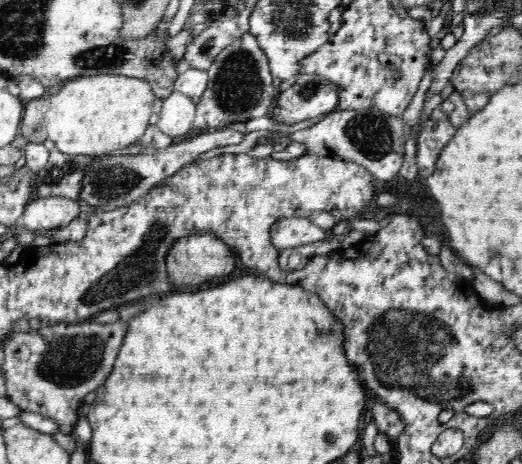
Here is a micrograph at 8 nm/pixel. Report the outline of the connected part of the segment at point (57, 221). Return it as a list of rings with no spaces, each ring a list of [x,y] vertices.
[[[55,196],[34,198],[24,209],[19,225],[31,232],[59,229],[81,215],[78,200]]]

